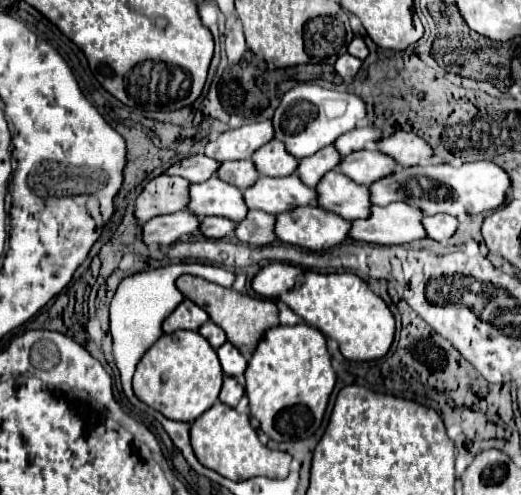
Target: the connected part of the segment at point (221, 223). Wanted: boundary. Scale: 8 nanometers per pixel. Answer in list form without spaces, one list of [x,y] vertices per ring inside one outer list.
[[[203,217],[199,231],[207,237],[207,239],[221,239],[229,233],[233,233],[235,223],[225,219],[225,217]]]

